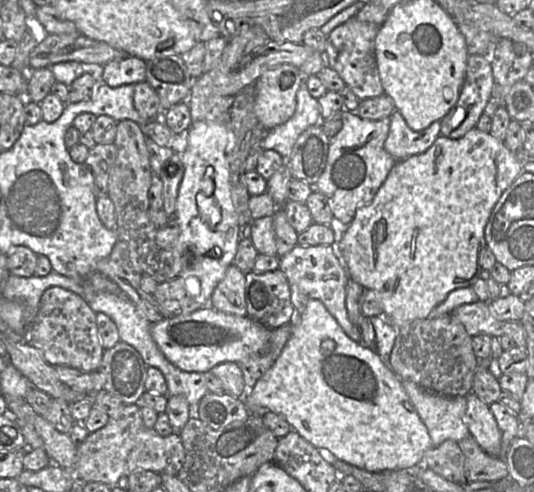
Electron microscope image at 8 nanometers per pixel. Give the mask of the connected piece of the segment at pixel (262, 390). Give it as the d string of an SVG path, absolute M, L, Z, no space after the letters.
M310 299L305 310L296 314L292 322L290 338L284 345L282 352L272 367L256 382L254 387L247 389L250 404L265 407L281 415L303 439L324 453L330 453L337 459L351 464L371 473L382 471L398 471L409 469L422 464L424 453L434 445L428 434L427 428L420 419L407 393L404 390L402 380L385 363L375 349L365 346L361 342L353 341L330 314L324 304L318 299Z

